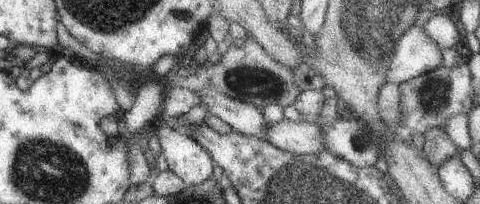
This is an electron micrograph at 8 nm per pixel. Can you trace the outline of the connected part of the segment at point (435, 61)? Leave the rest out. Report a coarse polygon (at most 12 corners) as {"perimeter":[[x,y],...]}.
{"perimeter":[[409,28],[396,40],[386,82],[401,85],[443,63],[441,50]]}

